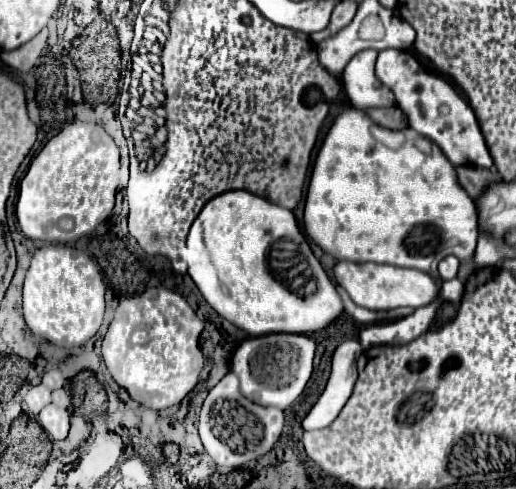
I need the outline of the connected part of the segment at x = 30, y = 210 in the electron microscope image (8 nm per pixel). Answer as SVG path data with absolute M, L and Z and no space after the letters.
M70 123L34 157L20 183L16 215L28 239L74 243L92 233L114 209L120 153L114 139L96 123Z

